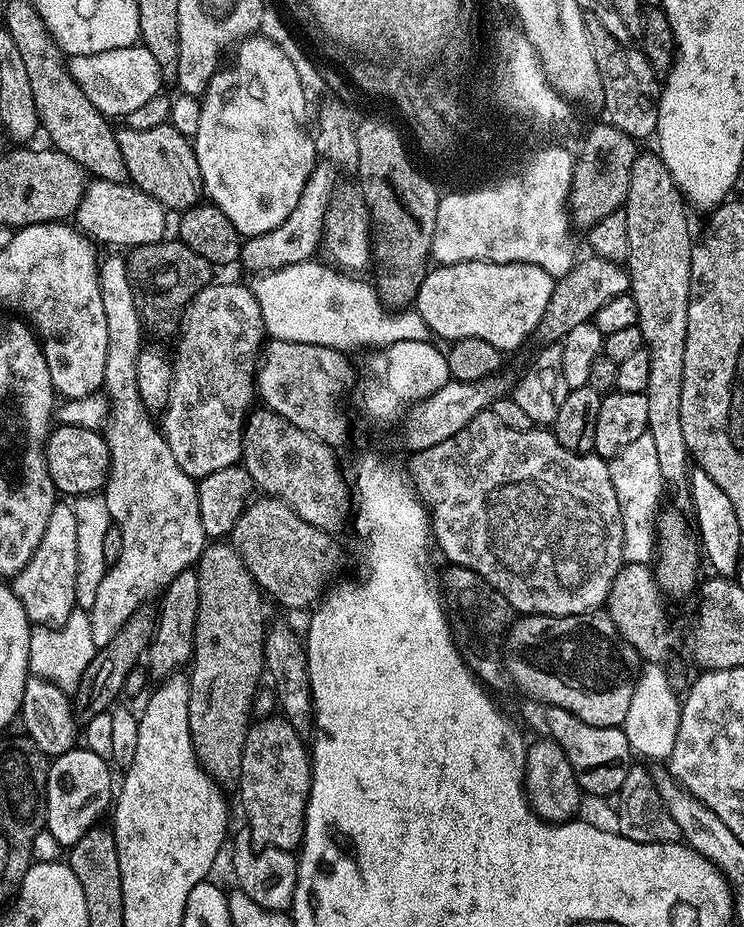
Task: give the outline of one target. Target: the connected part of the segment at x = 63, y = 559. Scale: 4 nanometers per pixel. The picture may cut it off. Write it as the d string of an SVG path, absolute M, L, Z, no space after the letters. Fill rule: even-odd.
M57 502L50 510L50 522L46 522L46 534L38 542L38 550L30 558L24 569L11 581L12 593L22 602L29 621L41 628L56 628L76 608L75 574L78 565L77 521L71 503Z

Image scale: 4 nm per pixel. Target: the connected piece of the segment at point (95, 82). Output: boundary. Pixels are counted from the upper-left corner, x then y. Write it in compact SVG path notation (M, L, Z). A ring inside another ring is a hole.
M139 42L131 44L129 48L106 50L93 56L73 56L68 60L68 69L74 82L82 86L82 94L86 94L86 98L94 102L98 111L109 118L126 118L130 110L143 106L149 98L161 95L162 92L158 61L154 54L150 54L150 50Z

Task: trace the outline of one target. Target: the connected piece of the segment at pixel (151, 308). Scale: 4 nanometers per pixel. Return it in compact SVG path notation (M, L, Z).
M165 238L157 244L143 244L127 253L128 277L134 285L136 308L140 312L145 329L161 332L168 336L177 331L188 303L200 293L207 284L213 283L214 265L206 262L202 254L194 254L178 238Z

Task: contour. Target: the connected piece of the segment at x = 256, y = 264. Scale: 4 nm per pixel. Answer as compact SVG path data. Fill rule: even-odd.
M321 159L317 162L310 178L306 180L306 186L302 188L302 196L298 199L298 204L290 216L268 233L247 237L240 245L239 263L253 268L253 273L259 274L313 259L321 251L324 242L326 210L330 198L336 193L338 187L336 176L338 176L338 169L329 160Z

